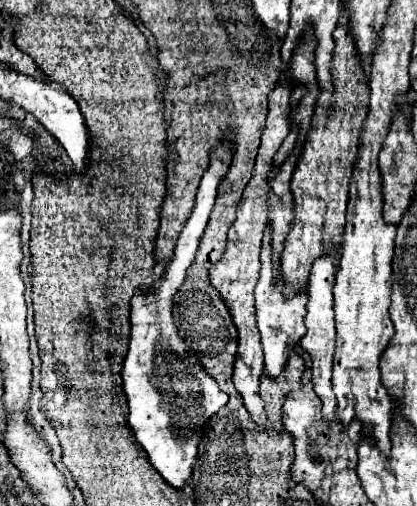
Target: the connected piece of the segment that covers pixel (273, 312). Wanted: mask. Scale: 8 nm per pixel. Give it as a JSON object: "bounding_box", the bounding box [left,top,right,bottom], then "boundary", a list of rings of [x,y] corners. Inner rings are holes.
{"bounding_box":[255,227,307,377],"boundary":[[[265,227],[263,237],[263,251],[261,251],[261,277],[255,287],[255,315],[257,315],[257,327],[261,333],[261,345],[265,353],[265,373],[269,377],[277,377],[287,363],[287,347],[299,343],[299,339],[305,335],[305,305],[307,305],[307,291],[299,291],[293,297],[285,295],[285,281],[279,275],[275,279],[275,267],[273,267],[273,245],[271,245],[271,227]]]}

